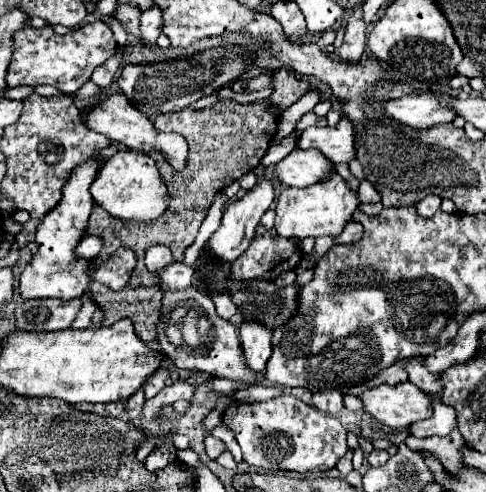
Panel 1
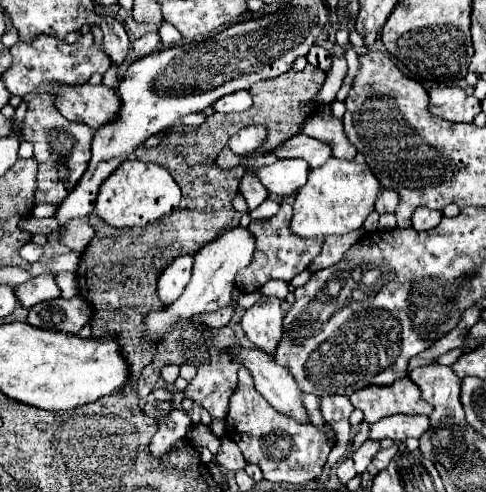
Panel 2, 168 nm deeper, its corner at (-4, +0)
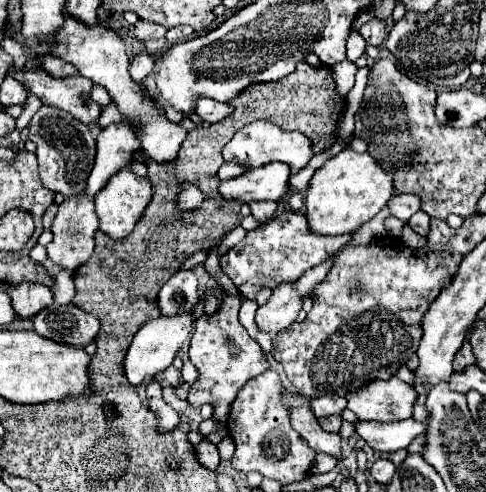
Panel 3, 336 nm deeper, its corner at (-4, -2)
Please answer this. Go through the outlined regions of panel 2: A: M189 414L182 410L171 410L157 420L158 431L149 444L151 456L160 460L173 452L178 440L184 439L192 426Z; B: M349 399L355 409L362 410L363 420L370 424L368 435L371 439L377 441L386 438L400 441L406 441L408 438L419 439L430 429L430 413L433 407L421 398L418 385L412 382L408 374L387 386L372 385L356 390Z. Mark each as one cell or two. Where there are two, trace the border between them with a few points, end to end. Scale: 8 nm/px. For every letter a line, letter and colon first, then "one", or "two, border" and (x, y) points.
A: one
B: two, border (429, 417), (425, 414), (397, 413), (382, 417), (370, 425)

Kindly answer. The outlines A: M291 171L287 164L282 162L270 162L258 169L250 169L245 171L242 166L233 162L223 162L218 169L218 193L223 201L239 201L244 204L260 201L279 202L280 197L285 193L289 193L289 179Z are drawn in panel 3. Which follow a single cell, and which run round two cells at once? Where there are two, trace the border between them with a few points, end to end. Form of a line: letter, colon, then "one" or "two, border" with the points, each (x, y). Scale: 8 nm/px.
A: two, border (245, 171), (235, 177), (218, 181)

